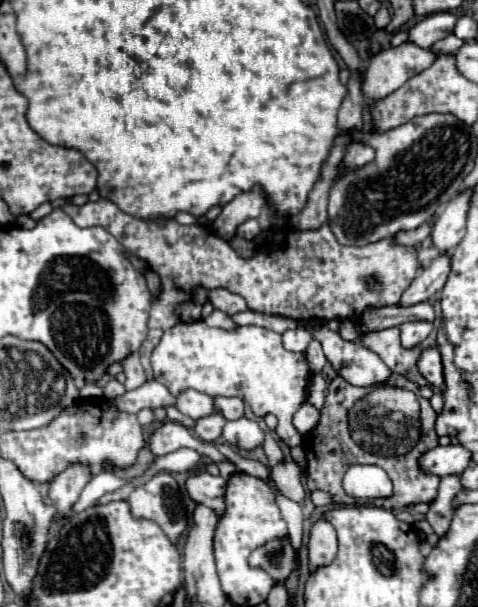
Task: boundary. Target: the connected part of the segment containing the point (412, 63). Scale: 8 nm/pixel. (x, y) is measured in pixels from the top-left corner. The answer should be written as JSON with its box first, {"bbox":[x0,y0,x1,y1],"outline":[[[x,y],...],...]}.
{"bbox":[362,43,436,101],"outline":[[[402,43],[400,47],[390,47],[376,53],[370,59],[366,77],[362,81],[364,97],[370,97],[370,101],[388,97],[410,77],[430,67],[434,59],[436,55],[430,49],[420,49],[412,43]]]}

